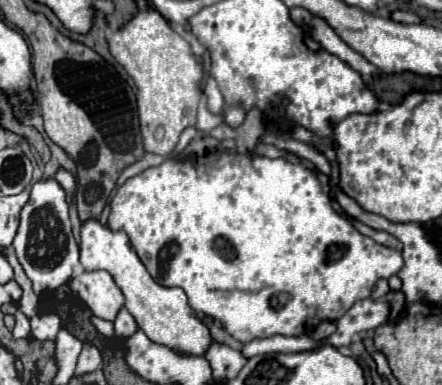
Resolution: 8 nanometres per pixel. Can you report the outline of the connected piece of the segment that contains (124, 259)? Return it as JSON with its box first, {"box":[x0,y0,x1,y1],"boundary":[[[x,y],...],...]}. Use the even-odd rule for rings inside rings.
{"box":[80,218,212,356],"boundary":[[[88,218],[80,226],[80,264],[84,270],[106,270],[122,290],[126,308],[138,322],[140,330],[154,342],[164,344],[176,352],[188,356],[202,356],[212,344],[208,328],[196,318],[188,306],[188,298],[182,288],[166,288],[152,280],[146,266],[130,246],[128,234],[122,230],[110,230],[98,218]]]}

